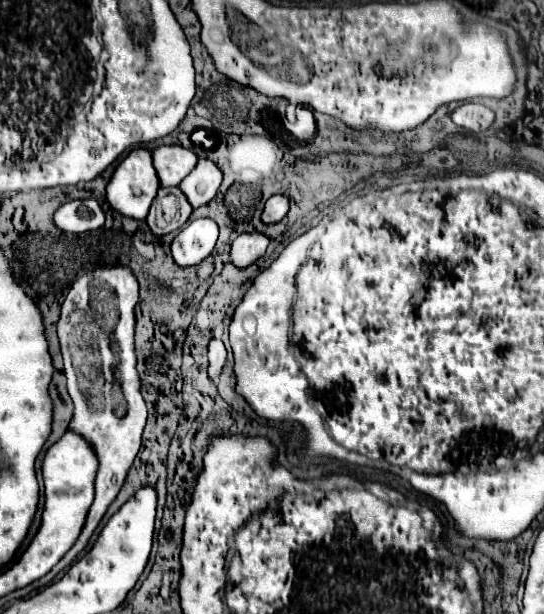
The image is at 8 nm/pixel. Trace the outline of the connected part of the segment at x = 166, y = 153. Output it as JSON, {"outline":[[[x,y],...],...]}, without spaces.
{"outline":[[[159,146],[151,154],[153,166],[163,188],[179,186],[179,182],[195,168],[197,156],[181,146]]]}

